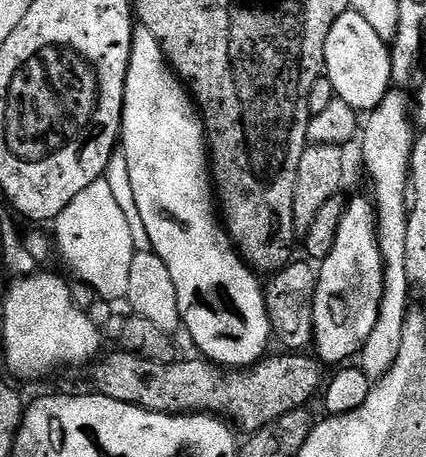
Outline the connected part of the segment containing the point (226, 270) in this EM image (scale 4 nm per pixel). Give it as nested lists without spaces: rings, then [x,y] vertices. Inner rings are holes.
[[[143,27],[132,30],[130,67],[124,92],[122,153],[123,149],[132,201],[140,212],[140,221],[148,236],[147,244],[166,263],[166,267],[170,267],[170,279],[174,279],[181,326],[185,330],[188,328],[193,343],[204,352],[201,354],[207,360],[232,369],[255,365],[269,352],[268,341],[273,340],[264,291],[261,282],[256,282],[255,275],[244,266],[245,258],[238,252],[234,241],[227,237],[229,234],[218,216],[214,204],[214,182],[210,176],[210,154],[206,148],[201,114],[188,90],[184,88],[184,82],[164,60],[158,39],[154,39],[154,35],[150,35],[150,31]]]

